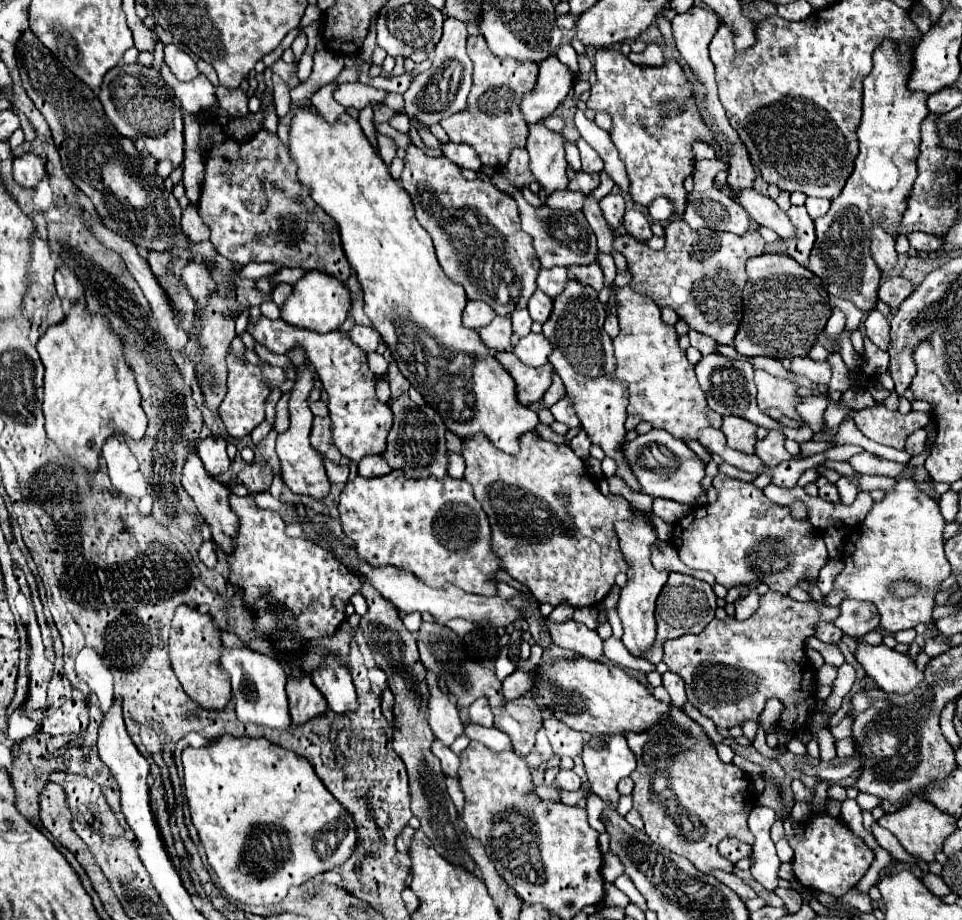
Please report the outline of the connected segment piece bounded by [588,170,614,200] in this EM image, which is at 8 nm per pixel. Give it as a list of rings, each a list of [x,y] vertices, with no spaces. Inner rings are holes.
[[[602,170],[602,172],[600,172],[600,186],[598,186],[596,190],[592,190],[588,196],[594,198],[594,200],[602,200],[606,194],[612,192],[612,188],[614,188],[612,178],[608,178],[608,174]]]

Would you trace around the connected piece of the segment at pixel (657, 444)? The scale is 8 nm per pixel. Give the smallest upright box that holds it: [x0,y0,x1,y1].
[620,430,704,504]

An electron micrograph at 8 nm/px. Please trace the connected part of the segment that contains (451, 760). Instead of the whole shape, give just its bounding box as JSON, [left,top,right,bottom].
[432,742,460,778]

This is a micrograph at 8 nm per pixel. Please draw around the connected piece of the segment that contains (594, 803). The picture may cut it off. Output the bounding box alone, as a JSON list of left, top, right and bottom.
[586,796,604,832]

